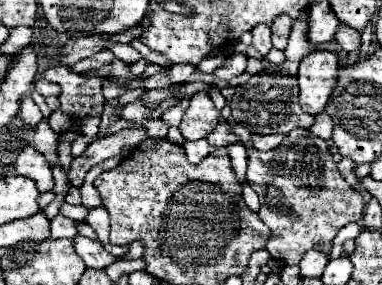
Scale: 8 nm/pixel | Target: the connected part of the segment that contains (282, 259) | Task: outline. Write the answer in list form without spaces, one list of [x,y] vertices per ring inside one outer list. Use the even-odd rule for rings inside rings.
[[[294,128],[282,146],[268,150],[268,152],[248,152],[248,182],[260,196],[260,212],[258,216],[262,222],[272,230],[272,238],[266,246],[266,250],[272,254],[274,260],[278,260],[282,266],[296,266],[304,258],[308,250],[320,250],[330,258],[332,252],[332,240],[338,234],[338,230],[350,222],[360,222],[364,214],[364,198],[358,190],[348,186],[348,182],[342,178],[342,174],[336,168],[336,162],[332,160],[330,148],[326,140],[314,136],[308,128]]]

